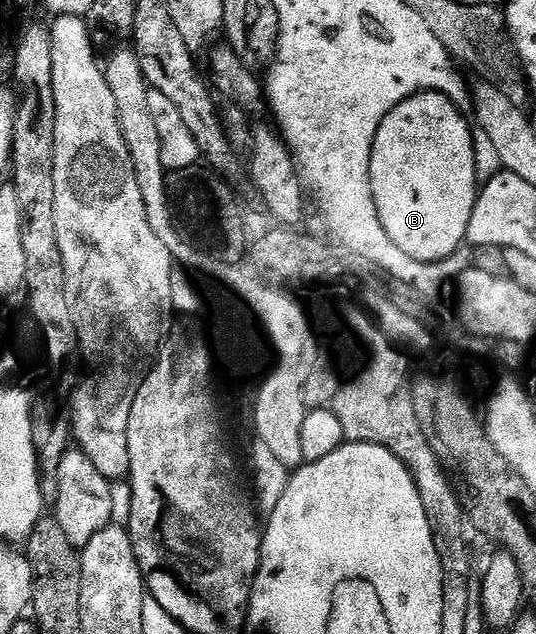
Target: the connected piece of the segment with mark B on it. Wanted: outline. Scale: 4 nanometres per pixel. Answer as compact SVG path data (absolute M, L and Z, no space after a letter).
M419 92L416 96L410 96L405 102L401 102L398 106L390 112L386 118L383 119L383 122L379 129L377 130L377 138L373 144L372 150L372 160L371 160L371 180L372 180L372 190L373 196L375 198L376 206L377 206L377 214L381 218L381 222L383 223L383 229L389 234L389 238L395 243L397 246L401 246L401 250L405 250L405 254L409 254L409 258L413 258L414 260L420 260L422 264L435 264L439 260L450 260L452 257L456 255L455 252L459 247L464 247L466 238L467 238L467 227L471 224L471 215L473 214L473 210L475 209L475 197L477 195L477 183L475 184L475 164L477 165L477 140L473 135L471 137L471 128L472 125L469 123L467 125L467 120L463 117L464 113L452 102L450 98L444 92Z

